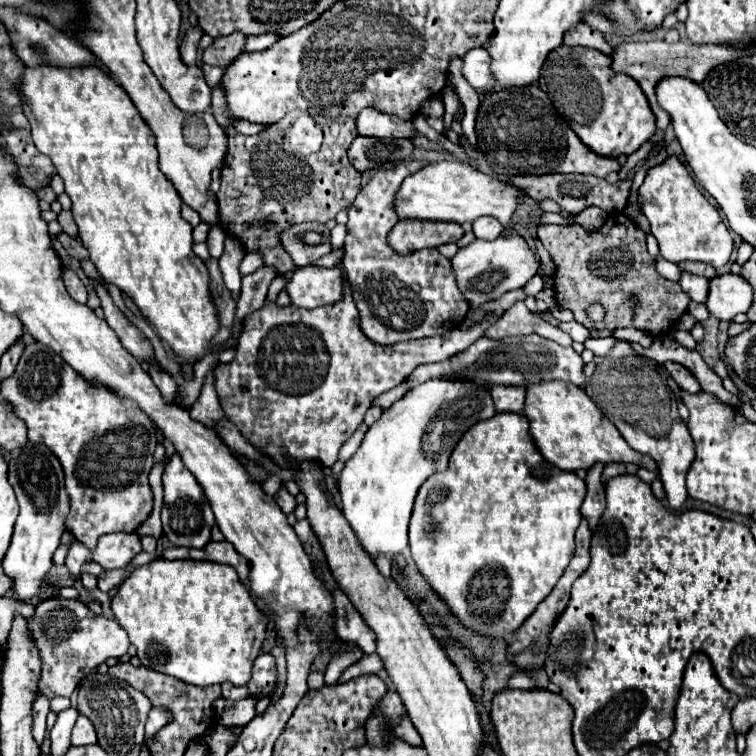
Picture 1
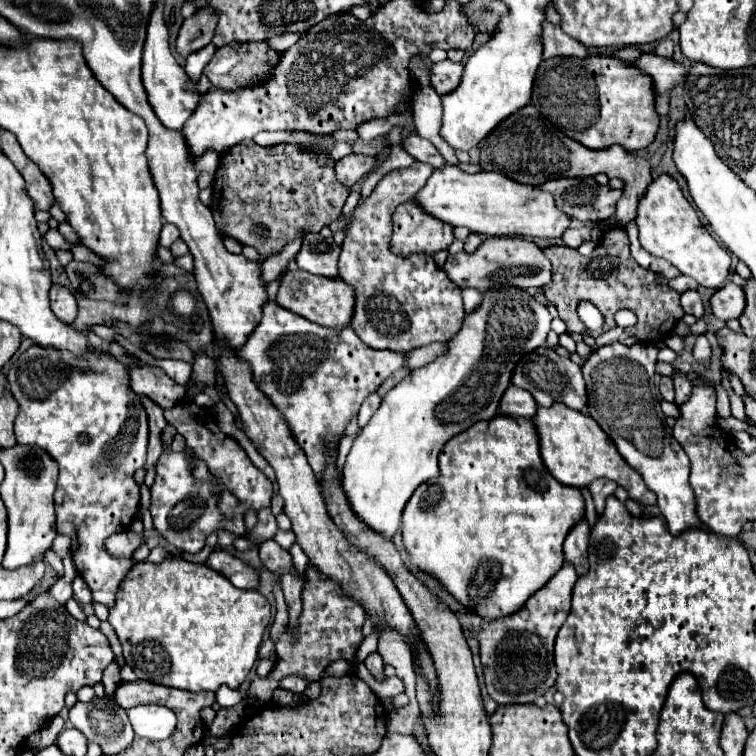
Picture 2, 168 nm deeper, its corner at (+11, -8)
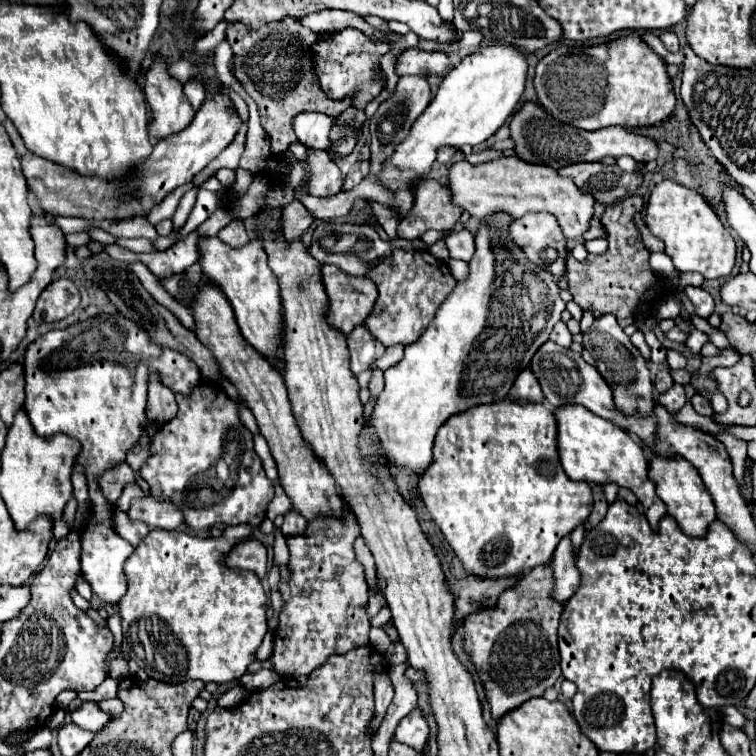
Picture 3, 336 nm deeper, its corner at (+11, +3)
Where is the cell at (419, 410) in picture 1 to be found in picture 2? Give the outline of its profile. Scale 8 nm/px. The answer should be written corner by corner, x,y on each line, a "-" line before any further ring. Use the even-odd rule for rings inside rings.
492,288
486,292
480,308
464,316
460,332
448,342
448,352
436,362
412,370
400,384
396,384
382,400
372,420
362,428
352,444
342,470
342,486
356,516
384,538
392,538
400,526
400,516
412,492
428,478
438,476
438,452
456,434
478,420
490,420
498,414
498,404
510,386
516,364
536,348
544,346
550,332
552,316
546,304
534,300
532,294
520,288

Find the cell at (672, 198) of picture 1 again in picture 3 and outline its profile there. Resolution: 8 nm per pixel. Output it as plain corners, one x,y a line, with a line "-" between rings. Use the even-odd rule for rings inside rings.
668,179
656,183
646,203
644,221
650,233
664,241
666,255
678,271
698,271
704,279
718,279
732,273
736,261
734,237
724,229
712,207
698,191

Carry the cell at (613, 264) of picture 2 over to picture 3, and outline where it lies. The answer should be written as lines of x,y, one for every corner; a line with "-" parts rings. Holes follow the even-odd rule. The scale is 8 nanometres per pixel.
640,195
626,197
606,207
606,211
616,211
616,219
606,219
608,231
608,249
602,255
588,255
586,261
576,261
572,253
566,255
566,281
572,299
580,305
582,311
592,309
594,319
612,313
618,319
620,327
628,327
634,323
634,313
640,305
648,305
646,293
654,297
664,297
666,287
650,269
648,257
650,253
644,249
638,229
632,223
632,215
644,209
644,199

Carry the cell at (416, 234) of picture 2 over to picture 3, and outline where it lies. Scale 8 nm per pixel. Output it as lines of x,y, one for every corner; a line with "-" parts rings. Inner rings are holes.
420,179
412,187
414,205
398,221
396,237
400,239
418,239
424,231
450,231
460,219
462,211
448,201
446,185
440,185
432,179

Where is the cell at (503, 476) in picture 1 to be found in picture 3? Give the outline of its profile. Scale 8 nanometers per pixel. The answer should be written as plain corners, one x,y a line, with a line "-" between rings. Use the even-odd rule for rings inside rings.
496,401
492,405
480,405
476,409
470,409
468,413
460,413
452,417
452,421
446,421
434,441
434,461
428,467
428,473
420,477
418,483
420,499
424,501
428,513
432,515
436,527
442,531
444,539
454,549
456,557
462,561
464,571
470,575
478,575
482,579
502,579
502,577
518,577
538,565
546,565
552,561
552,555
556,551
556,545
564,535
574,531
576,525
584,523
592,511
592,489
588,483
578,483
566,477
562,471
558,453
556,453
556,419
552,417
552,409
536,403
524,403
524,401

